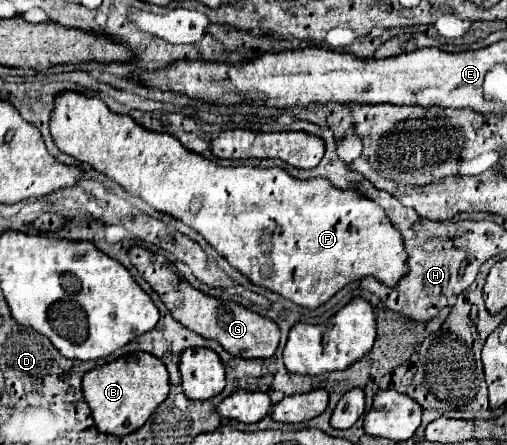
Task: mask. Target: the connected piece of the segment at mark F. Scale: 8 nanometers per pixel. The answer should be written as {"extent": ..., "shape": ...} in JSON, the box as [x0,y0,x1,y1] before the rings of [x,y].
{"extent":[50,91,408,309],"shape":[[[74,91],[58,93],[54,97],[50,133],[62,153],[78,159],[80,163],[88,163],[110,181],[122,185],[128,193],[144,199],[156,211],[186,223],[252,283],[262,285],[302,307],[316,309],[346,283],[366,275],[394,287],[396,281],[408,273],[400,233],[390,225],[382,207],[364,199],[354,189],[338,189],[322,177],[308,181],[296,179],[280,167],[260,169],[216,165],[214,161],[184,149],[184,145],[180,145],[172,135],[148,131],[132,117],[112,113],[100,99],[90,99]]]}

